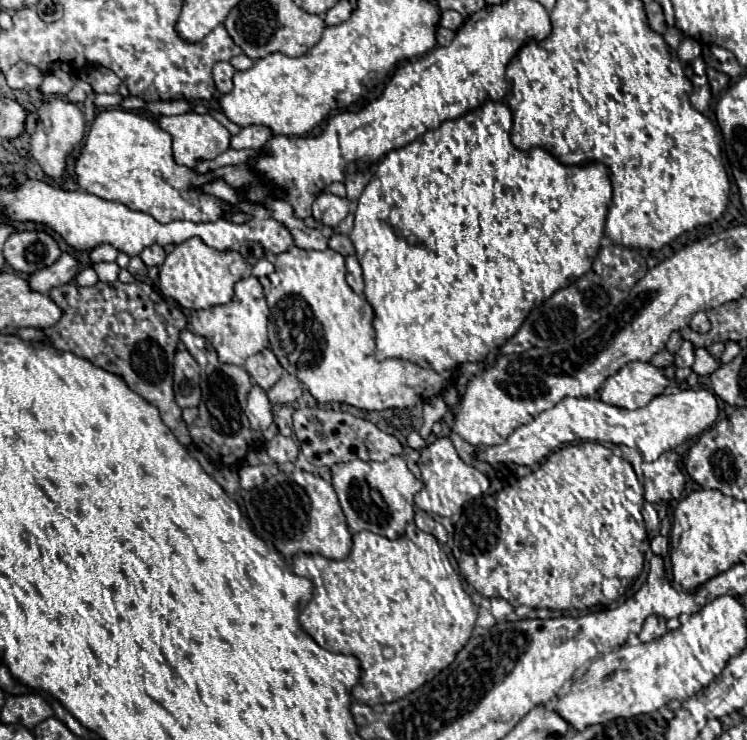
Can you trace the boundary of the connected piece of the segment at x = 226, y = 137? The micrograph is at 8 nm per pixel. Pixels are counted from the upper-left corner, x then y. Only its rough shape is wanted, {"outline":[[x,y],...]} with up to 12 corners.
{"outline":[[209,114],[161,116],[173,158],[193,168],[223,154],[229,130]]}

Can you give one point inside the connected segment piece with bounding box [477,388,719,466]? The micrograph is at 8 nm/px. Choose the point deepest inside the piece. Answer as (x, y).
(667, 421)

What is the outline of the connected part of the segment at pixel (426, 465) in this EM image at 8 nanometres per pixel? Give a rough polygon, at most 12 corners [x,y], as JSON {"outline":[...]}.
{"outline":[[447,436],[423,448],[423,512],[453,516],[489,480]]}

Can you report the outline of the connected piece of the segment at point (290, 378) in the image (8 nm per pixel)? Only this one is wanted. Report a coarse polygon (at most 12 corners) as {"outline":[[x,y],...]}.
{"outline":[[287,372],[267,396],[273,404],[291,404],[303,394],[299,378]]}

